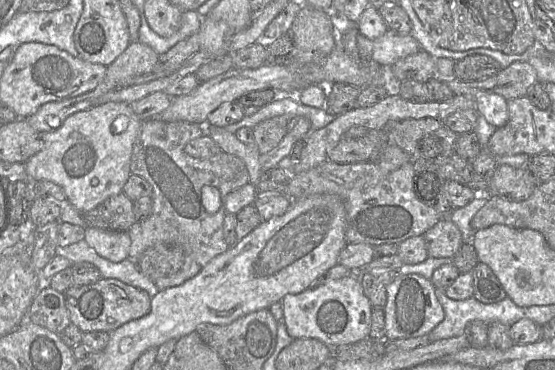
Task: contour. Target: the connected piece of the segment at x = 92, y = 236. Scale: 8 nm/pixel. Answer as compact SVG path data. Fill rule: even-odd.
M86 227L84 240L103 258L121 262L129 257L131 238L128 231Z

